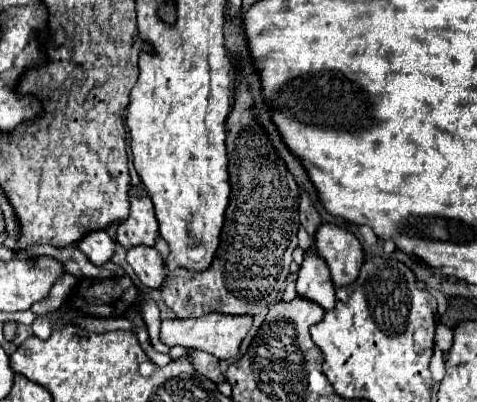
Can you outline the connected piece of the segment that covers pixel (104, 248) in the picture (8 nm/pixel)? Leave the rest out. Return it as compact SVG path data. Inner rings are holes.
M104 229L98 231L90 231L88 235L84 235L76 247L94 263L94 265L102 265L106 263L112 253L114 253L114 241L106 235Z

